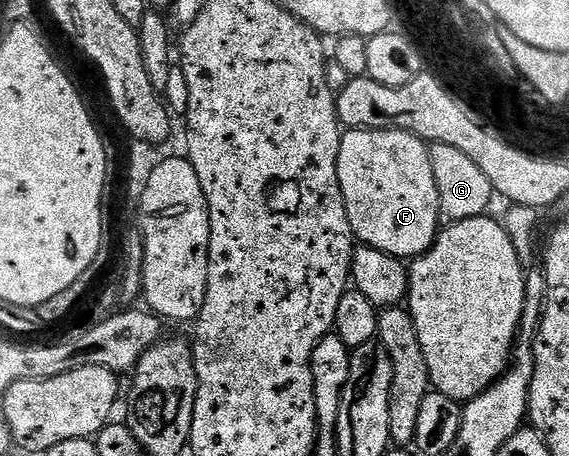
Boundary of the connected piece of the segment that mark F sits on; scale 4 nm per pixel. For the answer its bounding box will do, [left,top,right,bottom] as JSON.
[338,130,442,262]

